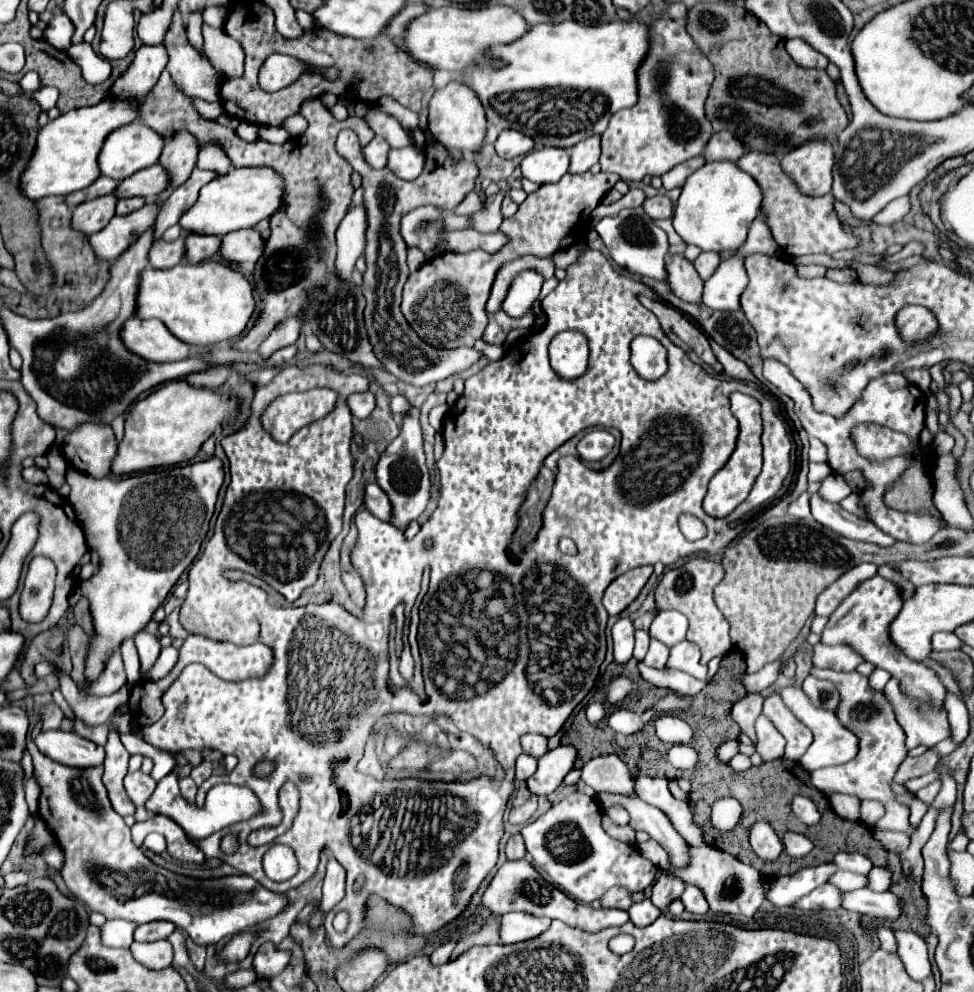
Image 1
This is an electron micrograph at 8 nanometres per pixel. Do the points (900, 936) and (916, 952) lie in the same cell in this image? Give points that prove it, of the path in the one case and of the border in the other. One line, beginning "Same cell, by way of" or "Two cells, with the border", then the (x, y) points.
Same cell, by way of (910, 954)

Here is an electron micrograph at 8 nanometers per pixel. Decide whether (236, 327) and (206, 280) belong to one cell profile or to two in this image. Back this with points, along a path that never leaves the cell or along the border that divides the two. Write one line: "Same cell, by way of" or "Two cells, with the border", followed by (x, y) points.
Same cell, by way of (218, 307)

